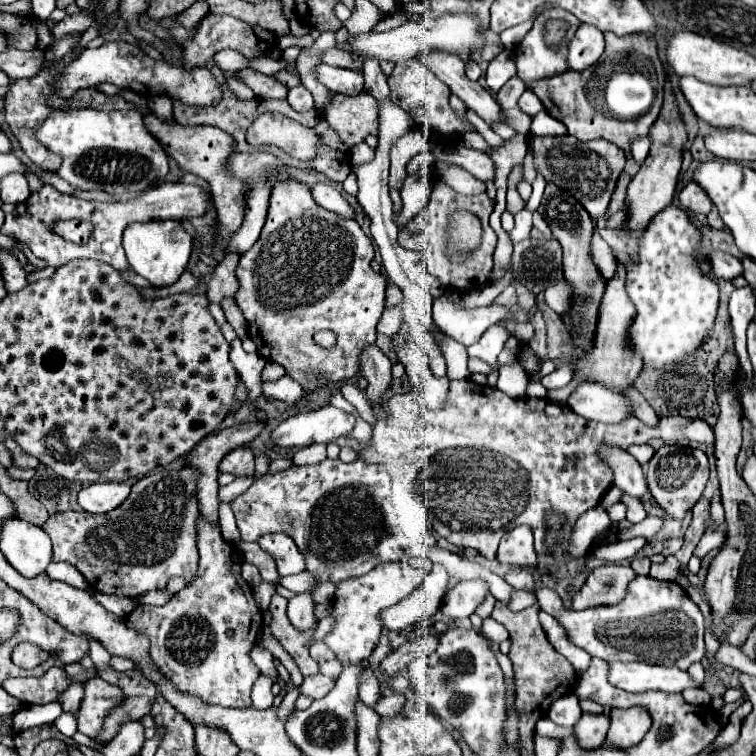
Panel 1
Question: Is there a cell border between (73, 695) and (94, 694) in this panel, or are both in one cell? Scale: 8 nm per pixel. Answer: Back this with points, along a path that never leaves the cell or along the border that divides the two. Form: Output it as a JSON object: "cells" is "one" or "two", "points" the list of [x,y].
{"cells":"two","points":[[77,716],[78,710],[80,710],[79,704],[84,697],[84,683]]}

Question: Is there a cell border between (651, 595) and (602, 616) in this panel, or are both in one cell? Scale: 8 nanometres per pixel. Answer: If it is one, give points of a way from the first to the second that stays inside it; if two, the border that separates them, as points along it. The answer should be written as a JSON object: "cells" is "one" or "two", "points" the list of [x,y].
{"cells":"one","points":[[630,611]]}

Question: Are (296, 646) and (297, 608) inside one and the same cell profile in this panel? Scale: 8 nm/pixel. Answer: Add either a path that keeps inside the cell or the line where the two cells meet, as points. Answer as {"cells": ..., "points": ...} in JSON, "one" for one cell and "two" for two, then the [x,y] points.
{"cells":"two","points":[[288,600],[287,617],[289,618],[289,621],[296,628],[298,628],[298,630],[304,631],[312,628],[312,626],[314,625],[315,618]]}

